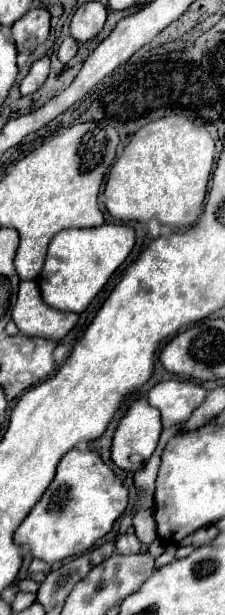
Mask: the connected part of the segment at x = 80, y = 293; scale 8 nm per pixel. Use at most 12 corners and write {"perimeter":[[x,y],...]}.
{"perimeter":[[128,225],[64,229],[42,299],[82,313],[134,247]]}

